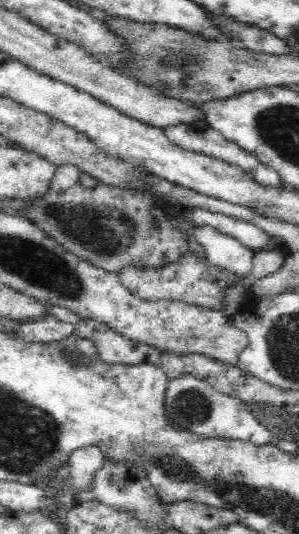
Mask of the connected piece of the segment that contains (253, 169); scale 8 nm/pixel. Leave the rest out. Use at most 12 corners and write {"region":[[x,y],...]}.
{"region":[[199,123],[167,125],[183,150],[239,167],[260,186],[282,186],[275,169]]}

